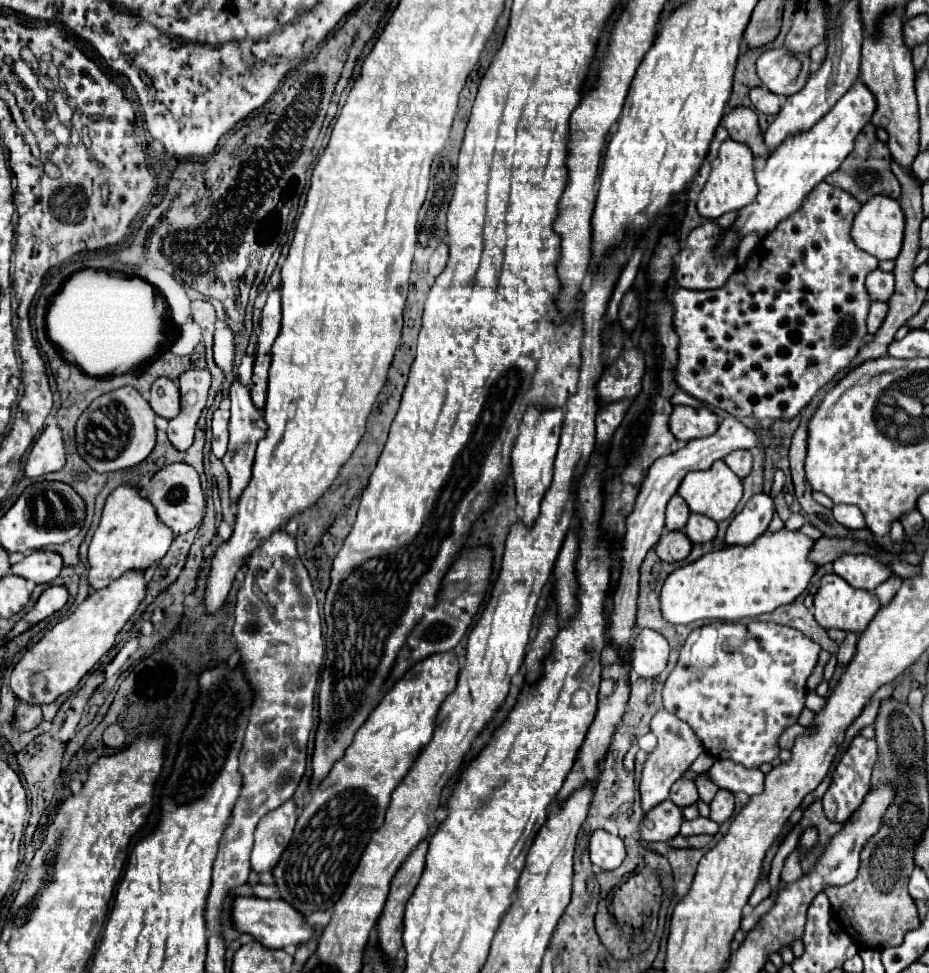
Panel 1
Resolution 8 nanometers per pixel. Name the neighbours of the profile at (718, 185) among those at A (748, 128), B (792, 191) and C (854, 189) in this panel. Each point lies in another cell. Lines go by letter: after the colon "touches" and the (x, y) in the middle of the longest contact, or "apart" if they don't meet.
A: touches (743, 144)
B: touches (756, 194)
C: apart

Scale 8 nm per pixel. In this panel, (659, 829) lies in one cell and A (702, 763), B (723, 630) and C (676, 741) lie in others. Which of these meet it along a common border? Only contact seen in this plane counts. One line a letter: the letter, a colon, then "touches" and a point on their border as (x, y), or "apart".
A: apart
B: apart
C: touches (656, 805)

